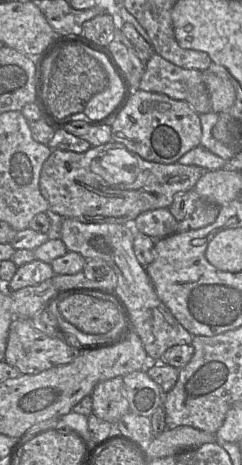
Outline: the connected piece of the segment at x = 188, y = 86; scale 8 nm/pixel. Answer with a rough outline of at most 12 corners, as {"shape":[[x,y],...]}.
{"shape":[[157,53],[139,89],[212,112],[202,72]]}

